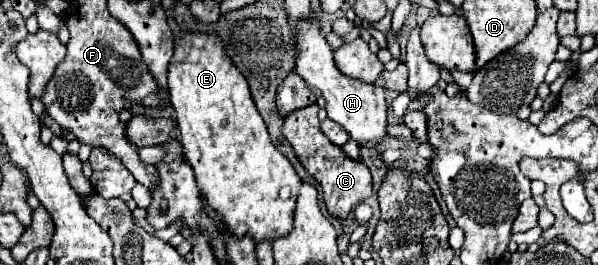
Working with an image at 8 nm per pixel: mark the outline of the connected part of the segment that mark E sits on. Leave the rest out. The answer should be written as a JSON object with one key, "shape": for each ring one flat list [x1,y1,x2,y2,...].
{"shape":[[184,32,174,44,168,94,180,126,186,162,194,168,208,206,224,216,224,224,236,236,250,234,256,242,286,236,292,228,302,180,290,160,272,144,244,74,226,58,222,38,214,32]]}

